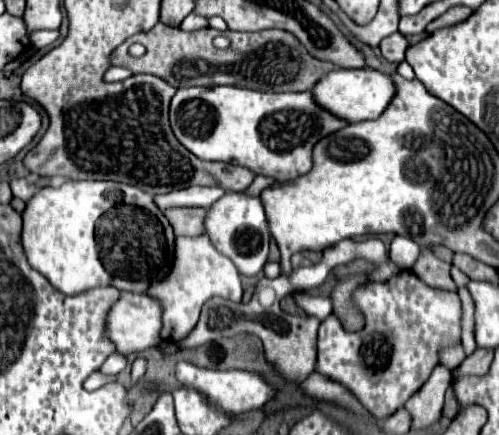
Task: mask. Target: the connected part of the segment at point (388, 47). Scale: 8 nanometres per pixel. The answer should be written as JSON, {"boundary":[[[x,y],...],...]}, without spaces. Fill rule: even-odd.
{"boundary":[[[393,33],[393,35],[385,37],[383,43],[379,43],[379,49],[381,49],[383,57],[390,62],[399,63],[403,61],[407,47],[409,47],[409,41],[401,33]]]}

